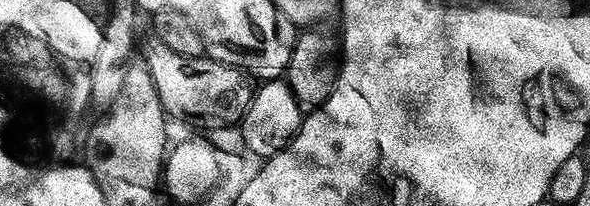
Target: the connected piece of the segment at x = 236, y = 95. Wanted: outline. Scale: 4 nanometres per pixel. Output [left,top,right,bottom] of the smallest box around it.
[140,35,255,129]

